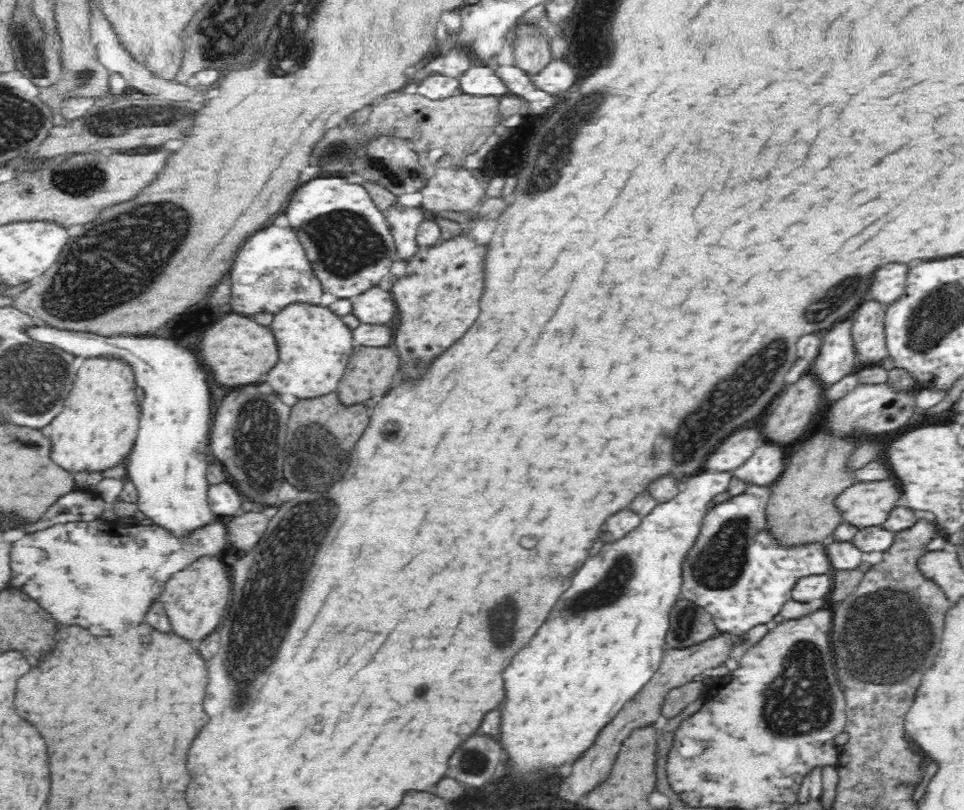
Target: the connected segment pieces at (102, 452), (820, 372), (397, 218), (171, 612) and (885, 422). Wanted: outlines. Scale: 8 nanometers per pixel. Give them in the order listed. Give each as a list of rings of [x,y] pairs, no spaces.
[[[90,355],[81,359],[62,410],[42,428],[52,441],[54,462],[72,474],[104,472],[126,462],[138,430],[140,414],[134,393],[138,383],[128,361],[116,355]]]
[[[852,318],[836,322],[824,334],[817,359],[812,364],[813,373],[820,382],[834,384],[842,376],[856,373],[859,365],[856,359],[856,345],[852,337]]]
[[[396,198],[394,204],[384,210],[383,214],[388,221],[390,230],[397,247],[397,254],[408,260],[419,248],[416,245],[416,229],[424,221],[424,212],[418,208],[408,208],[398,204]]]
[[[206,555],[195,558],[182,570],[171,574],[158,598],[164,604],[171,628],[176,634],[196,644],[221,624],[222,612],[230,596],[228,571],[227,562],[222,557]]]
[[[859,383],[850,391],[850,394],[838,400],[832,410],[830,410],[830,427],[834,430],[851,431],[858,428],[862,432],[872,432],[872,434],[880,434],[880,432],[890,432],[896,430],[904,424],[908,424],[908,420],[919,414],[916,406],[916,391],[896,390],[892,384],[883,383]]]

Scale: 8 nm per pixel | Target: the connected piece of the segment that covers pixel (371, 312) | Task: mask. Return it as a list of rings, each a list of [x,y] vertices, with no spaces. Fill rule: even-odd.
[[[377,285],[366,292],[353,296],[353,313],[362,323],[389,324],[398,316],[393,294],[382,290]]]

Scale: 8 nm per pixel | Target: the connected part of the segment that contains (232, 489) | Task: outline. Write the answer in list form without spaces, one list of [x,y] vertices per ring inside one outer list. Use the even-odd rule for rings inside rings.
[[[230,480],[214,485],[208,485],[207,499],[210,508],[216,516],[228,519],[242,514],[244,496]]]

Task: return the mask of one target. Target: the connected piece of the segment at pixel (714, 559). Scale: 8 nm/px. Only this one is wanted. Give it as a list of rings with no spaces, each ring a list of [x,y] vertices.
[[[750,483],[740,494],[712,505],[704,517],[698,540],[684,561],[679,596],[710,614],[720,634],[740,637],[754,626],[770,622],[784,602],[790,600],[798,578],[830,573],[833,569],[826,543],[784,545],[772,535],[766,517],[771,485]]]

